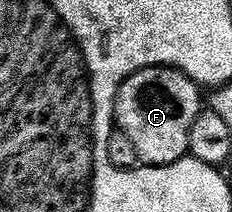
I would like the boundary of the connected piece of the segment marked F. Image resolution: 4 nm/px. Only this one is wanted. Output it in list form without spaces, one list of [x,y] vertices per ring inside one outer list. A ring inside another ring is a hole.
[[[148,67],[123,81],[117,94],[115,123],[129,138],[131,146],[145,163],[169,169],[173,162],[189,155],[189,138],[203,110],[202,92],[182,71],[171,67]]]

